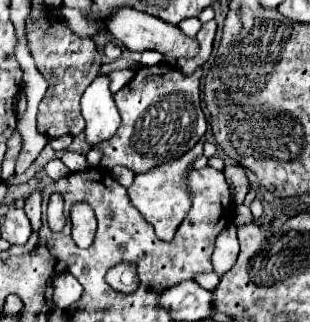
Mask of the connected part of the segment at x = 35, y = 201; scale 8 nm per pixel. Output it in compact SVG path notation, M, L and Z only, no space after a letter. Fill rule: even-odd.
M34 192L34 194L26 200L26 206L24 206L24 212L26 212L26 216L30 218L34 232L38 232L38 230L40 230L40 224L42 224L42 218L40 218L40 216L42 216L42 212L40 212L40 202L42 202L40 192Z

